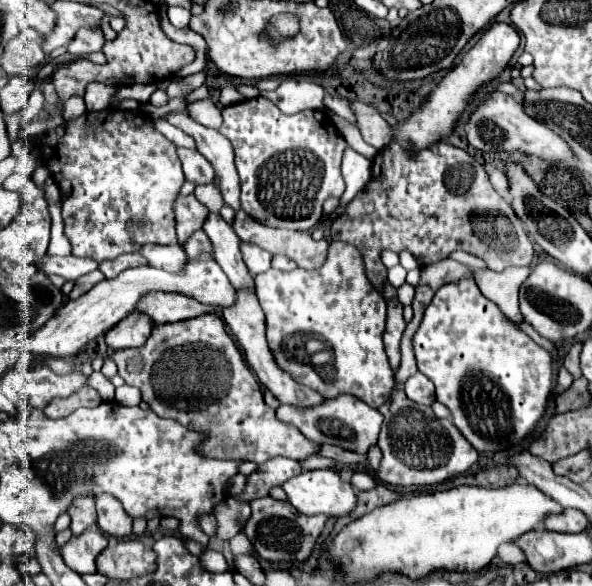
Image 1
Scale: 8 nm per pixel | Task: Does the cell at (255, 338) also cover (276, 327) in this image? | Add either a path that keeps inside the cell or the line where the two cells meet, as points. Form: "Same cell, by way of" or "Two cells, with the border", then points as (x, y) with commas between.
Two cells, with the border (253, 289), (257, 294), (264, 313), (266, 338), (272, 353), (272, 360), (275, 360), (276, 366), (281, 371), (288, 373), (296, 382), (320, 394)

